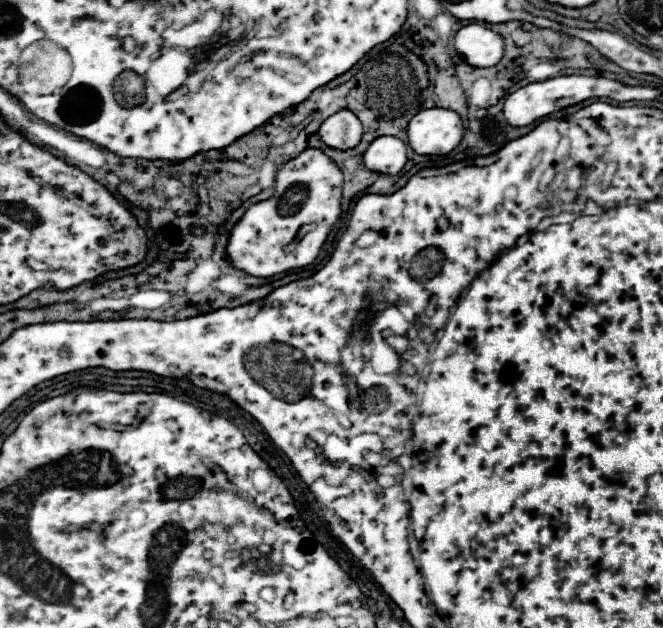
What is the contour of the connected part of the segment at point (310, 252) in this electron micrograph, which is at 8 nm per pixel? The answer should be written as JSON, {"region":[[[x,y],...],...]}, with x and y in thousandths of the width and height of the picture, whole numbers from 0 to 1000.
{"region":[[[466,236],[436,255],[418,277],[418,312],[376,328],[348,363],[342,385],[345,420],[388,443],[406,443],[469,420],[514,341],[514,296],[514,271],[478,236]]]}

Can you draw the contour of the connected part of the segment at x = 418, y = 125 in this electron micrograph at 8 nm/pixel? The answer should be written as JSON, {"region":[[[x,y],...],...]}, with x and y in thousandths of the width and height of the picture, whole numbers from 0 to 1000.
{"region":[[[671,172],[629,178],[614,204],[617,232],[629,245],[668,248],[677,245],[698,220],[695,188]]]}

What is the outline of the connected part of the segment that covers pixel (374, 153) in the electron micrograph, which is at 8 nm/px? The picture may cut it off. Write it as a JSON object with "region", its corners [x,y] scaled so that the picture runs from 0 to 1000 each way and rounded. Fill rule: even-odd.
{"region":[[[596,217],[566,220],[548,245],[548,261],[560,274],[602,277],[614,258],[614,236]]]}

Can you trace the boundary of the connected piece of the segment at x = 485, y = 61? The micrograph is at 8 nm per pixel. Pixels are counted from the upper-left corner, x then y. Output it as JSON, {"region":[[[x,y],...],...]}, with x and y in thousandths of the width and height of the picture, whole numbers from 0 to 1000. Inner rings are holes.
{"region":[[[704,38],[686,54],[686,80],[704,102],[735,108],[756,96],[759,61],[729,38]]]}

